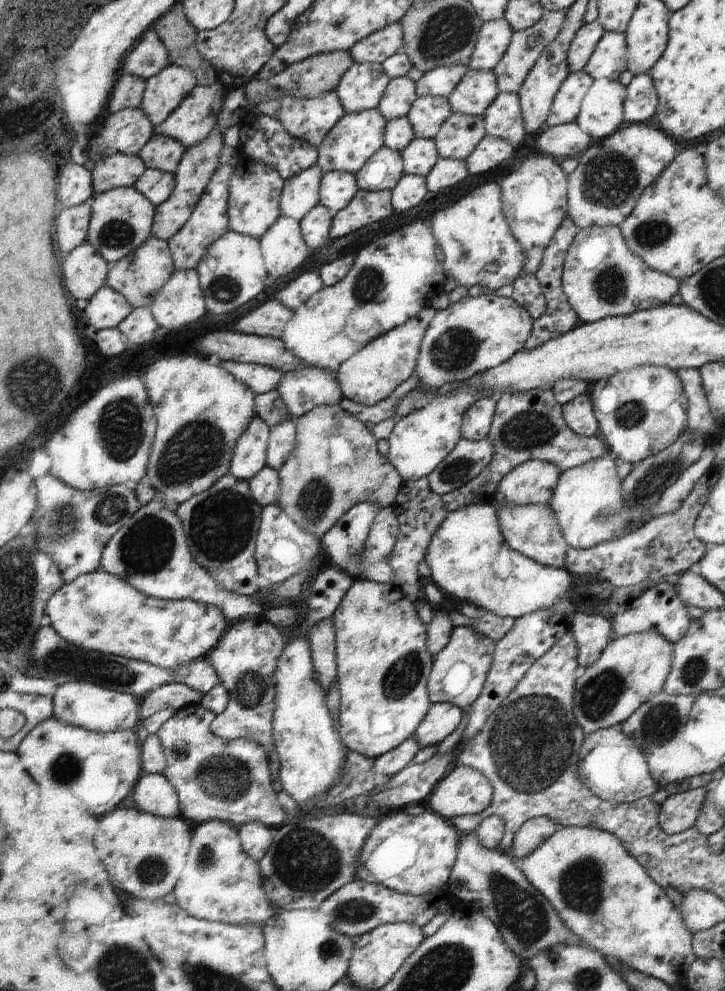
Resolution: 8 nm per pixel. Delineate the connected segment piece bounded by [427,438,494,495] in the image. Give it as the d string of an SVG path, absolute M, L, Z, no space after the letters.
M461 438L454 450L427 476L430 490L443 495L474 480L490 464L494 446L487 438L471 441Z

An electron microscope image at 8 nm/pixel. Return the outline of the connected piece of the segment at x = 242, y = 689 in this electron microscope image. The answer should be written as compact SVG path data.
M256 617L231 623L218 641L218 646L206 656L212 663L220 683L226 686L230 700L222 714L217 714L210 723L210 732L223 739L248 738L258 742L267 755L274 750L272 719L274 696L276 696L276 664L284 650L281 629L268 620Z

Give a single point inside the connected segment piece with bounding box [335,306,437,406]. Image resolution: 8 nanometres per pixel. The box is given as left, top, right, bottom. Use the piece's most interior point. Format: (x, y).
(372, 374)

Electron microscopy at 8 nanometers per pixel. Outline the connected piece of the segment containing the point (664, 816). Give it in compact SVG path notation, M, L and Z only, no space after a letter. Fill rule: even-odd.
M705 787L670 795L660 805L658 824L668 834L680 834L694 827L706 796Z

